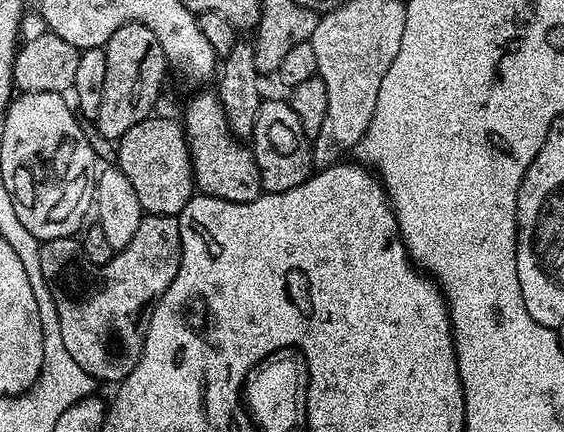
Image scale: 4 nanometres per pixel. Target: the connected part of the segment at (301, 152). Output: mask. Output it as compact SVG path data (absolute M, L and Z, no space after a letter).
M272 98L261 101L258 108L258 120L250 139L250 149L258 164L260 185L269 194L286 192L298 188L313 173L313 143L306 136L298 115L294 113L291 101Z

